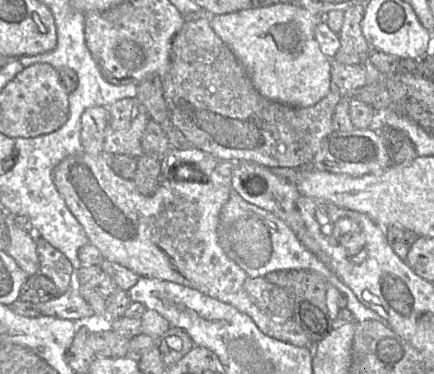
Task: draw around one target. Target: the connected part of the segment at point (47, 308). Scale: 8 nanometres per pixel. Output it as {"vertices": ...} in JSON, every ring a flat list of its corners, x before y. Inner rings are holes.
{"vertices":[[76,283,62,295,35,305,41,315,72,320,78,324,88,322,90,318,94,318,92,308,81,297]]}

